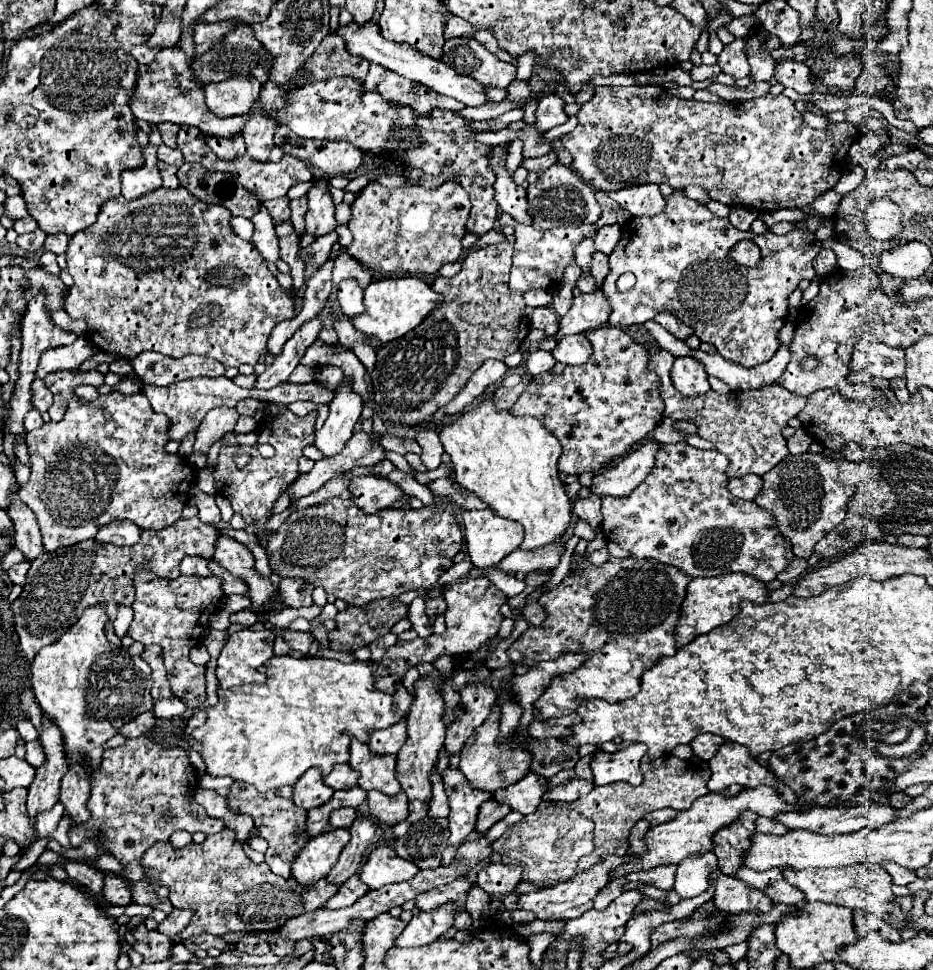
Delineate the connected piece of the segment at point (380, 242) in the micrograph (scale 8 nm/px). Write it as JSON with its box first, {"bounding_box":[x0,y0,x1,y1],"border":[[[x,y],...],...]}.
{"bounding_box":[348,181,470,275],"border":[[[370,181],[350,209],[352,219],[348,229],[354,241],[348,245],[348,253],[382,273],[434,275],[442,263],[458,261],[462,253],[470,201],[468,193],[454,181],[446,181],[436,189],[422,187],[420,183],[404,189],[388,189]]]}

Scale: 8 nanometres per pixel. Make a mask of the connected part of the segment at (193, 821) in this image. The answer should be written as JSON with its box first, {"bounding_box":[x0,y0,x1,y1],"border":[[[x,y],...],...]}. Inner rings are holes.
{"bounding_box":[68,737,222,881],"border":[[[148,737],[128,739],[124,745],[104,751],[100,771],[96,771],[96,775],[92,775],[92,779],[90,779],[92,795],[88,799],[88,809],[92,811],[92,817],[84,825],[70,827],[68,835],[70,835],[72,847],[78,847],[84,839],[92,839],[92,831],[96,831],[100,835],[104,847],[108,847],[108,851],[126,865],[126,871],[122,875],[130,881],[140,881],[140,879],[144,879],[144,865],[140,863],[140,859],[142,859],[144,851],[148,851],[148,847],[152,847],[154,843],[168,841],[170,835],[178,829],[188,831],[188,833],[202,831],[206,835],[218,833],[222,823],[220,823],[220,819],[208,817],[204,807],[200,807],[194,801],[194,783],[190,781],[188,773],[196,773],[196,769],[192,767],[184,749],[164,749],[164,747],[156,745],[154,741],[150,741]]]}

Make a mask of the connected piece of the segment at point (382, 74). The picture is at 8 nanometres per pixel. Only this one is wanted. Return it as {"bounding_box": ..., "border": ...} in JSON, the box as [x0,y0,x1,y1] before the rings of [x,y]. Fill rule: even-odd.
{"bounding_box":[364,63,464,115],"border":[[[370,63],[364,89],[378,91],[390,103],[408,105],[414,115],[428,115],[432,109],[456,111],[464,107],[460,101],[448,99],[446,95],[440,95],[416,81],[404,79],[402,75],[396,75],[392,71],[384,71],[384,67],[376,67],[376,63]]]}

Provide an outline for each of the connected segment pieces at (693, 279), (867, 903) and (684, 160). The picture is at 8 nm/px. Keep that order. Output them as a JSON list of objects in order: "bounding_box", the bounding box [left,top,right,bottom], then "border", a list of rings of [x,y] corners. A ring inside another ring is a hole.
[{"bounding_box":[602,191,822,367],"border":[[[674,191],[668,197],[666,209],[660,215],[632,217],[628,223],[622,225],[622,237],[616,249],[608,257],[610,273],[606,275],[602,285],[604,297],[612,307],[608,325],[614,327],[630,327],[636,323],[642,325],[660,311],[670,311],[686,323],[686,313],[688,313],[688,323],[694,329],[694,333],[700,337],[700,341],[714,345],[724,359],[730,359],[742,367],[756,367],[760,363],[770,361],[780,345],[778,331],[784,327],[790,293],[798,287],[802,279],[812,279],[816,275],[812,261],[822,245],[818,239],[802,231],[802,227],[804,225],[798,223],[796,229],[786,235],[774,235],[770,231],[762,235],[752,235],[752,231],[740,231],[728,219],[722,219],[710,213],[698,201],[684,197],[682,191]],[[742,239],[752,239],[760,247],[764,259],[758,267],[746,269],[728,259],[730,247]],[[626,271],[632,271],[636,275],[636,285],[630,291],[620,293],[616,289],[616,279]]]},{"bounding_box":[784,865,913,939],"border":[[[852,865],[852,867],[838,867],[838,869],[804,869],[804,871],[794,871],[794,869],[784,869],[784,877],[788,883],[792,883],[794,887],[798,887],[800,891],[804,891],[806,899],[808,901],[824,901],[824,903],[834,903],[834,905],[842,905],[842,907],[850,907],[850,909],[864,909],[880,919],[884,919],[888,925],[892,925],[901,932],[902,938],[906,936],[911,939],[913,936],[908,936],[911,930],[907,927],[906,915],[902,913],[898,901],[896,901],[896,895],[892,893],[892,877],[886,869],[882,869],[880,865]]]},{"bounding_box":[562,85,858,215],"border":[[[644,85],[644,87],[596,87],[594,89],[594,97],[584,103],[578,111],[578,125],[572,133],[566,133],[562,137],[562,145],[570,151],[572,155],[572,165],[570,169],[576,171],[584,183],[588,183],[594,189],[600,189],[604,193],[612,193],[612,191],[620,191],[624,187],[632,187],[632,185],[642,185],[642,183],[668,183],[674,189],[686,189],[690,185],[698,185],[702,189],[706,189],[706,193],[710,195],[710,199],[720,201],[724,205],[744,205],[744,207],[752,207],[752,209],[760,209],[760,211],[774,211],[774,209],[784,209],[784,207],[798,207],[808,215],[814,213],[814,209],[810,207],[810,203],[822,195],[824,191],[832,189],[836,185],[836,181],[842,177],[844,169],[846,169],[846,155],[850,145],[854,143],[854,135],[858,135],[858,127],[852,123],[830,123],[826,129],[812,129],[810,125],[804,123],[800,111],[796,111],[794,103],[784,97],[784,95],[764,95],[760,99],[752,99],[752,101],[744,101],[744,103],[702,103],[696,99],[680,99],[670,95],[664,87],[654,87],[654,85]]]}]

